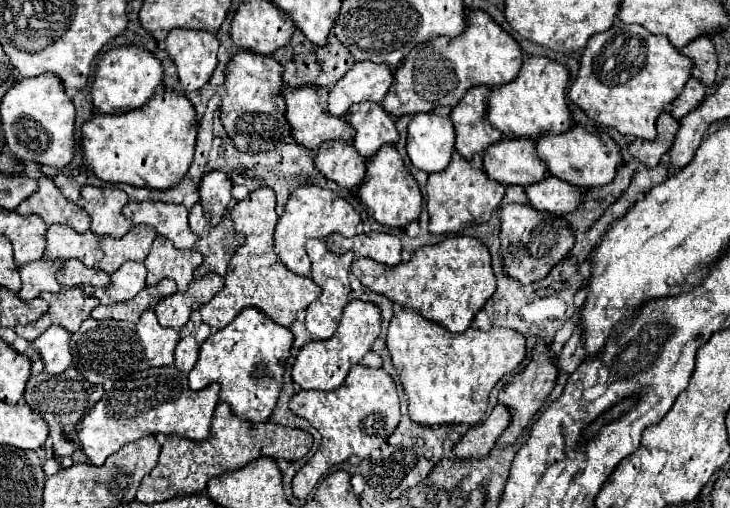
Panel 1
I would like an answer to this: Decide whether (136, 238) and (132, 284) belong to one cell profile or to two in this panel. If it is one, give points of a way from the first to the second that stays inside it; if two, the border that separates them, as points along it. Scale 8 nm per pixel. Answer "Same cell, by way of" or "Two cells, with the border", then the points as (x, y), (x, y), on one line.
Two cells, with the border (110, 276), (113, 273), (115, 273), (115, 271), (117, 271), (119, 267), (122, 267), (125, 263), (128, 263), (129, 261), (143, 262)

